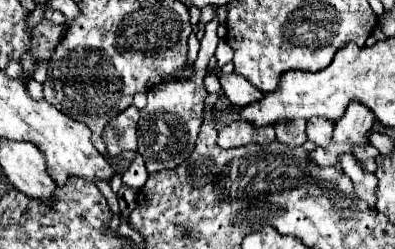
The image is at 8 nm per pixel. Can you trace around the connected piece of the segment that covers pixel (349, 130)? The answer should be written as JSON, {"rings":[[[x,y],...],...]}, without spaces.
{"rings":[[[350,103],[346,115],[338,119],[334,127],[334,139],[326,149],[314,149],[310,159],[318,167],[336,167],[342,169],[338,157],[342,153],[352,153],[354,147],[368,143],[368,133],[374,125],[374,113],[360,103]]]}

